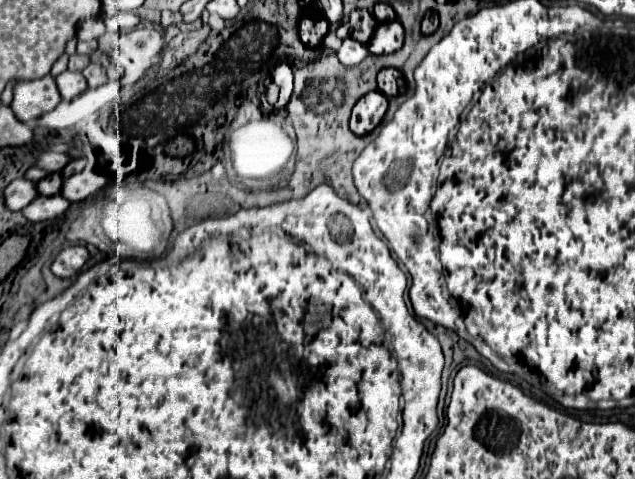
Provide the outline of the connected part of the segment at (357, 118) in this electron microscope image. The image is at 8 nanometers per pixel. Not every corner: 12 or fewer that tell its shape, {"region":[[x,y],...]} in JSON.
{"region":[[381,92],[365,94],[353,108],[351,130],[369,134],[387,112]]}

